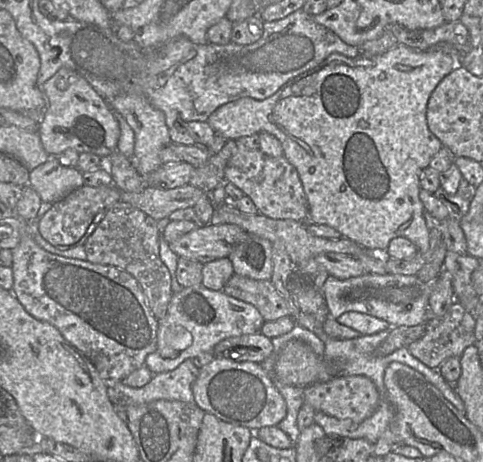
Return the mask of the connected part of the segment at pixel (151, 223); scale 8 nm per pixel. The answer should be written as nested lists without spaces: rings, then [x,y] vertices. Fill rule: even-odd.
[[[119,201],[105,210],[102,220],[84,244],[87,261],[117,267],[139,282],[157,320],[166,314],[173,293],[169,269],[160,258],[160,235],[157,220],[133,205]]]

